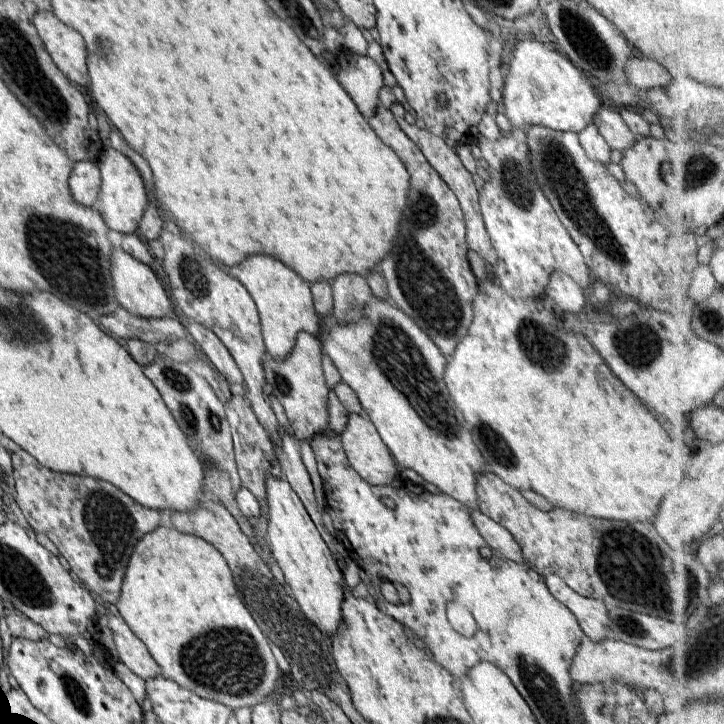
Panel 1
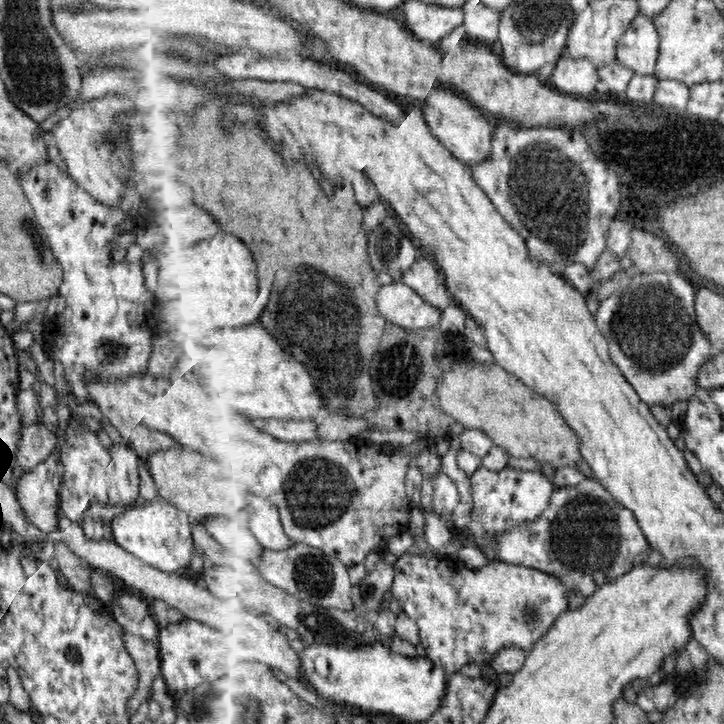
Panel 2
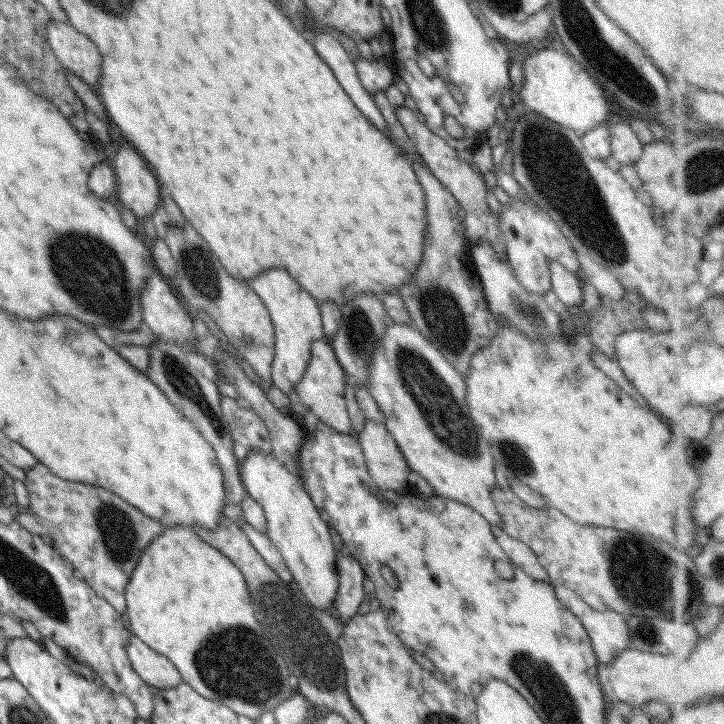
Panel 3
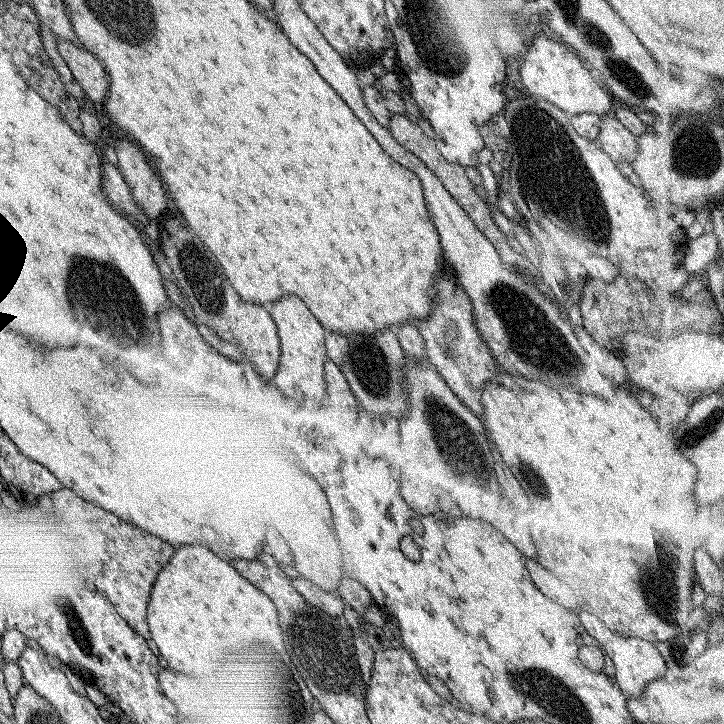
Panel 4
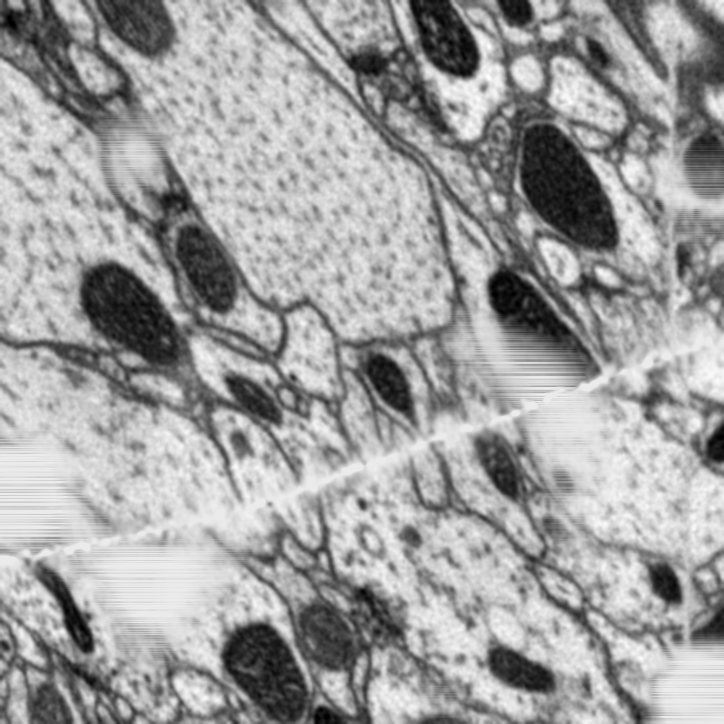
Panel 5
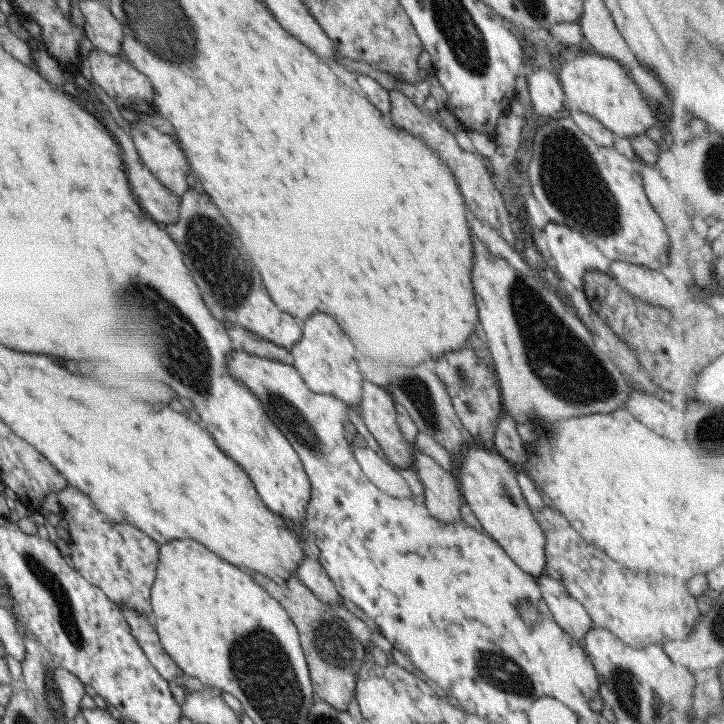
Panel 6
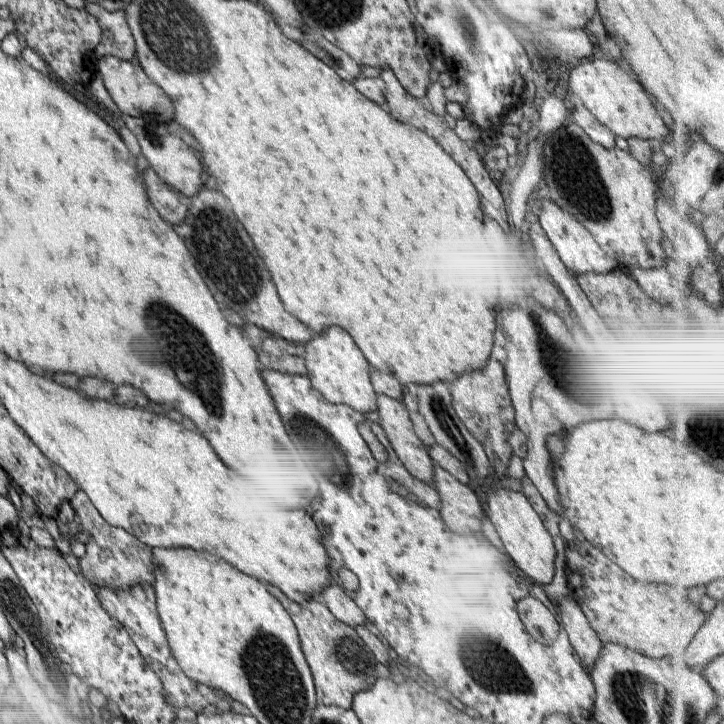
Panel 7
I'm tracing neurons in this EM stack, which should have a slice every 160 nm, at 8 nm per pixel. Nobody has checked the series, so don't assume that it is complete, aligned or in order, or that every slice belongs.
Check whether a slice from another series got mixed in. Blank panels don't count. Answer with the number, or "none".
2

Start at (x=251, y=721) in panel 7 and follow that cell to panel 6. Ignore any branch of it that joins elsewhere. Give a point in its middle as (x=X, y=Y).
(x=201, y=708)

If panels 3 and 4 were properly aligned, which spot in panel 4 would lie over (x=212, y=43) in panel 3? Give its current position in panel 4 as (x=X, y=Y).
(x=207, y=53)

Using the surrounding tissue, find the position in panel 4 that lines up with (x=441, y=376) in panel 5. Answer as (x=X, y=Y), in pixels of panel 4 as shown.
(x=444, y=384)

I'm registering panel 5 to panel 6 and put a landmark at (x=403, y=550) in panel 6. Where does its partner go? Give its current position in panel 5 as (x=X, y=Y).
(x=411, y=548)

